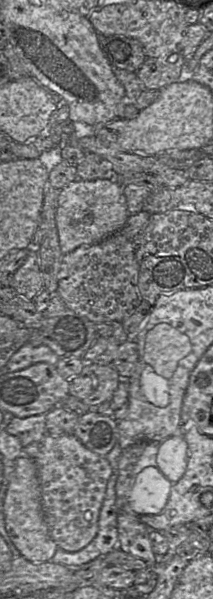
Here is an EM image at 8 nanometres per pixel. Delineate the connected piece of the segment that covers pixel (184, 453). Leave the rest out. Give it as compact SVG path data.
M181 434L163 440L159 446L157 468L172 483L184 475L188 460L188 445Z

